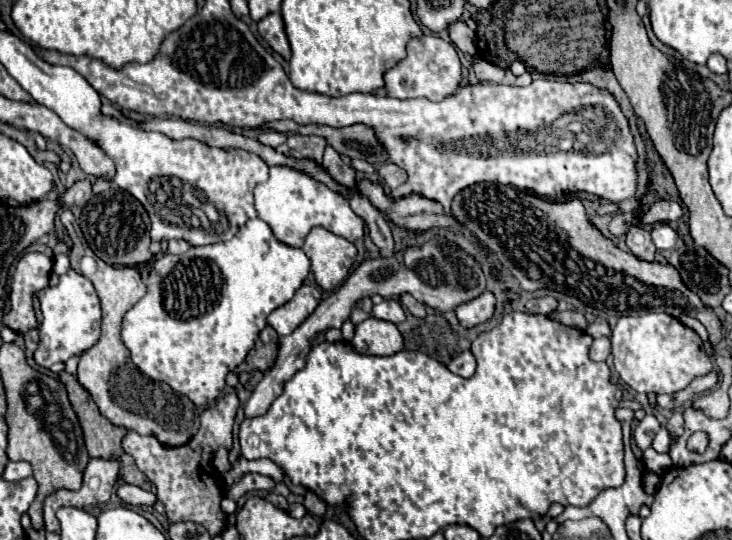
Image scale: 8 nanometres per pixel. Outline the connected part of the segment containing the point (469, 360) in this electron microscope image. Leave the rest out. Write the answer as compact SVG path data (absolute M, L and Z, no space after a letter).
M470 350L458 354L456 358L450 360L448 370L458 374L458 376L462 376L462 378L470 378L476 372L476 358L474 358L474 354Z

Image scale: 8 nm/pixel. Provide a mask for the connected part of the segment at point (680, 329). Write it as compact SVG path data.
M670 314L622 316L610 340L616 372L628 386L642 394L674 394L686 388L696 376L704 376L714 368L702 348L700 336Z

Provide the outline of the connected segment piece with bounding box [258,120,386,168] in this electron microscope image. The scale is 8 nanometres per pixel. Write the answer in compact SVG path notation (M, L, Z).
M278 120L272 124L262 124L258 130L276 130L276 132L296 132L296 134L316 134L326 138L326 142L340 154L348 158L364 158L374 168L386 162L384 148L376 142L374 132L364 124L354 124L348 128L330 128L330 126L300 126L292 120Z

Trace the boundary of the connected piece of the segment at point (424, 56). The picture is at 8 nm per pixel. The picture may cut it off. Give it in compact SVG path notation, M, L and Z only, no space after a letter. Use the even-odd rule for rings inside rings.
M420 36L408 42L408 56L384 72L384 90L392 98L444 100L456 92L462 80L462 66L456 46L440 36Z

